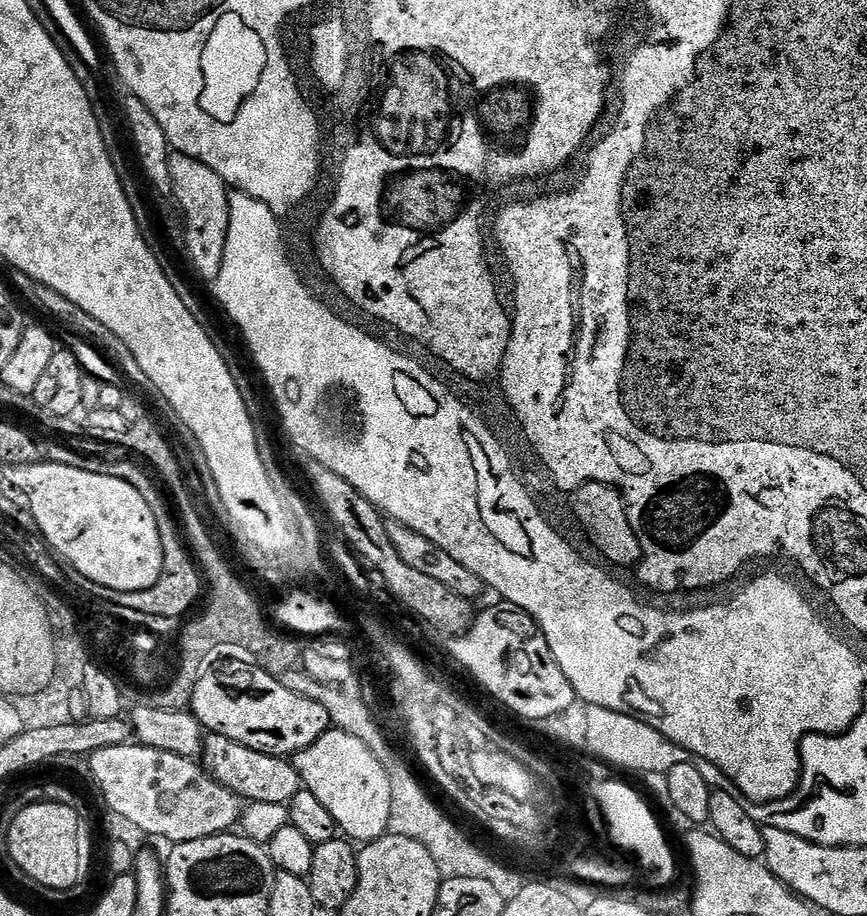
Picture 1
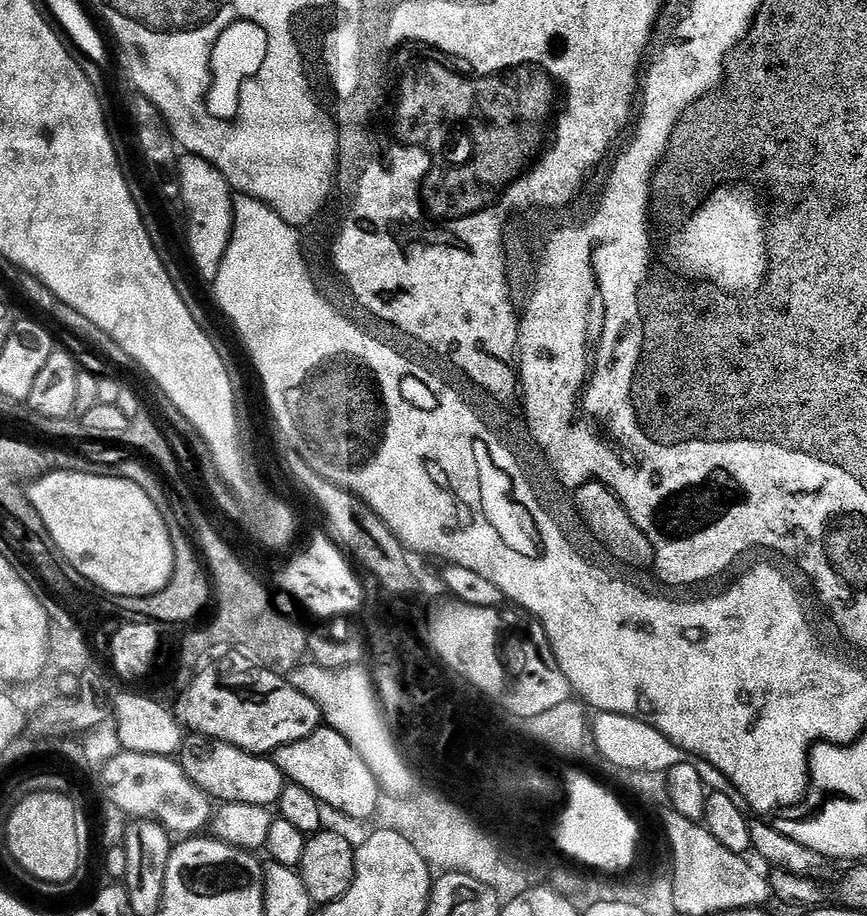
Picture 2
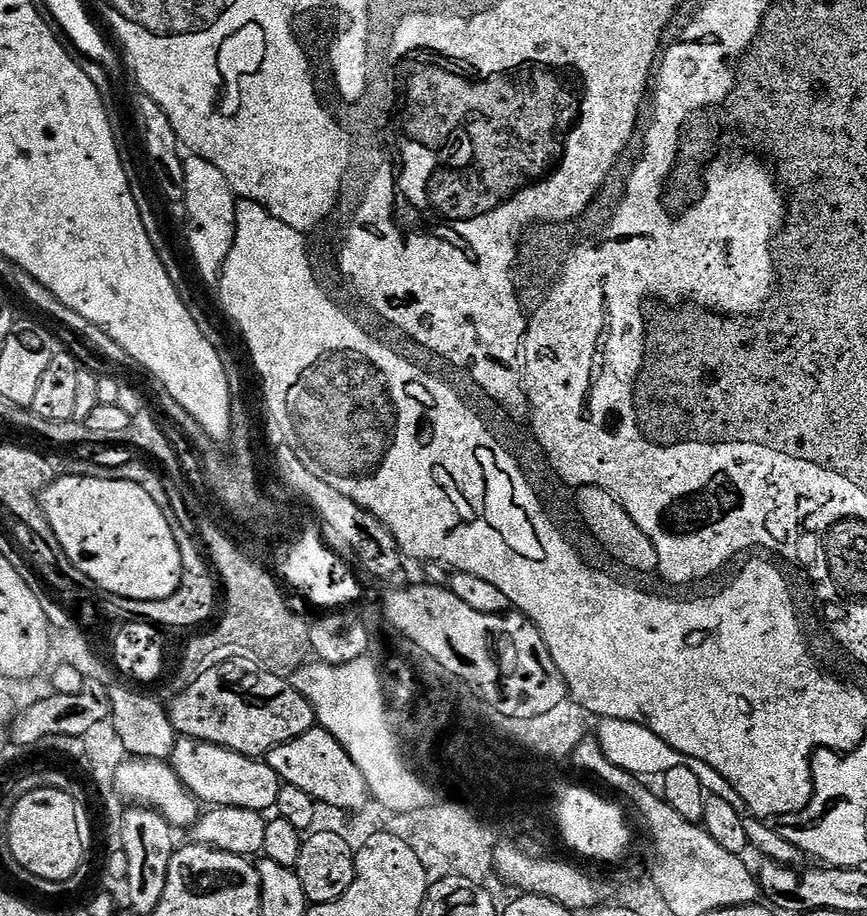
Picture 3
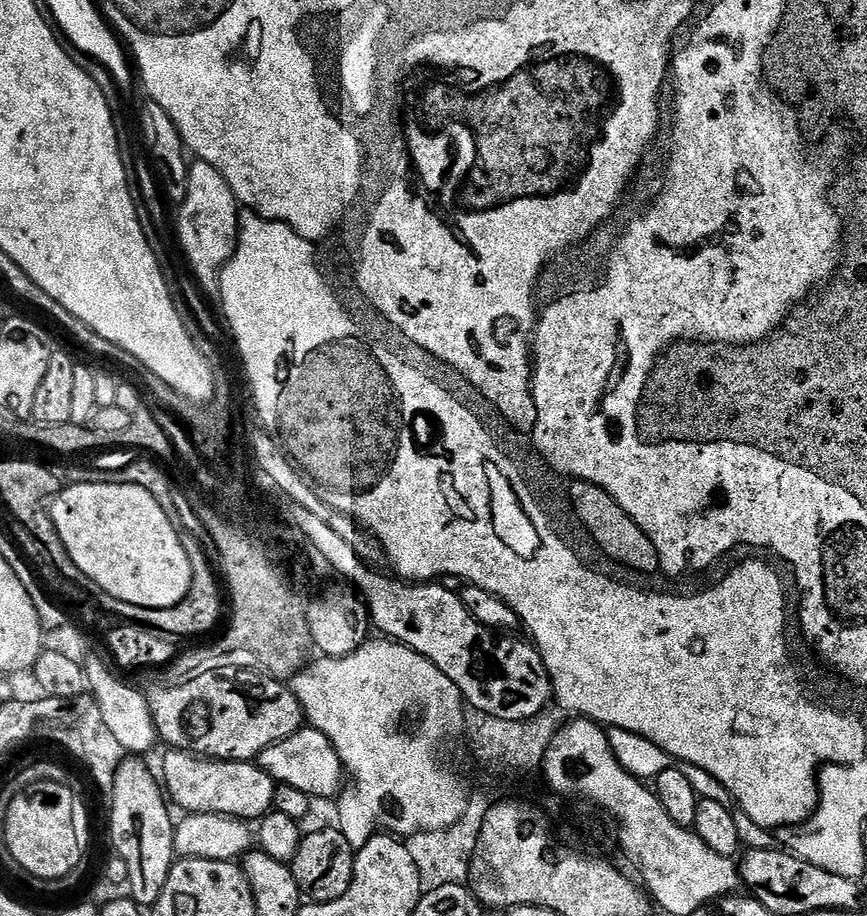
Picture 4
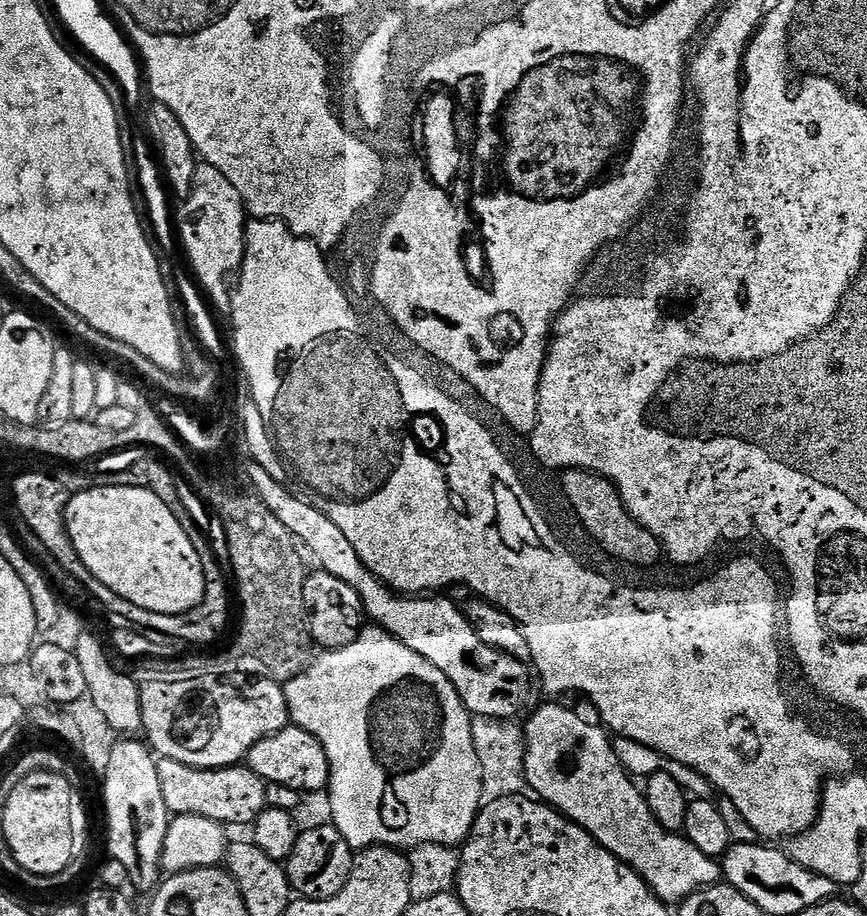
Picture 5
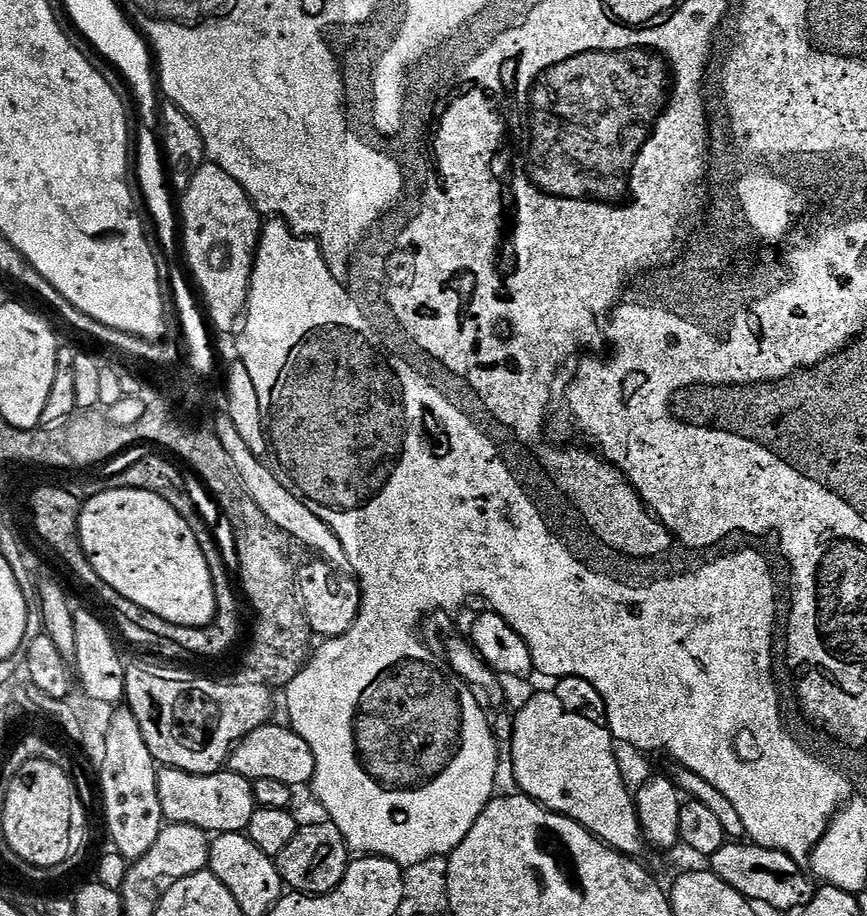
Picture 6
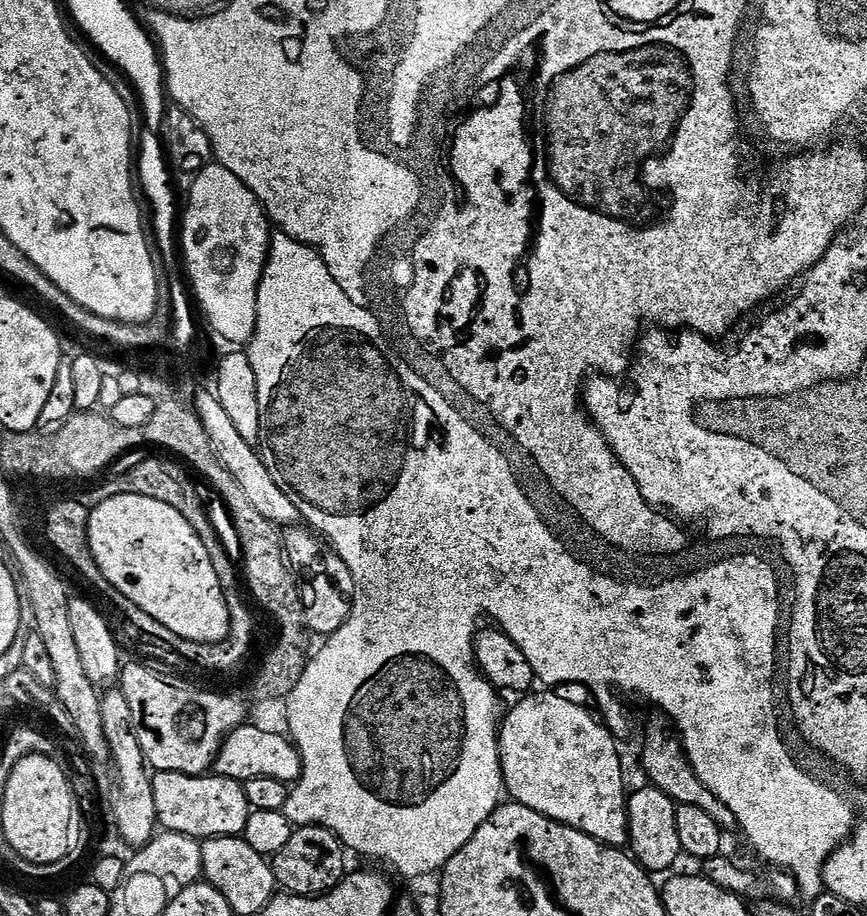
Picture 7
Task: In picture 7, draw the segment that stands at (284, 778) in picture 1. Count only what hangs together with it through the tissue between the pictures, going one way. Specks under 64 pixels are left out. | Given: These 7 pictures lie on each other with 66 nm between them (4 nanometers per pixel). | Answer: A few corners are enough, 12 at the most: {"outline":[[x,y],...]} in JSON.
{"outline":[[152,776],[156,823],[201,842],[243,837],[241,781]]}

